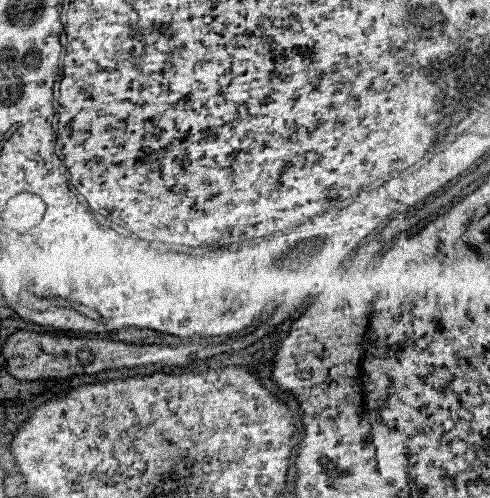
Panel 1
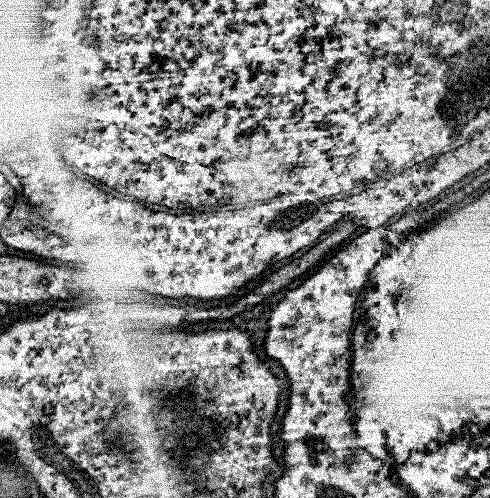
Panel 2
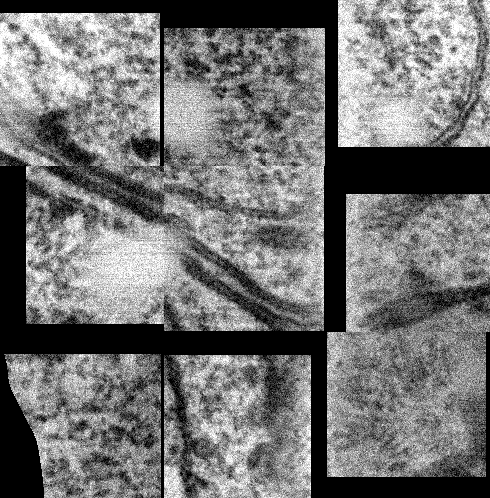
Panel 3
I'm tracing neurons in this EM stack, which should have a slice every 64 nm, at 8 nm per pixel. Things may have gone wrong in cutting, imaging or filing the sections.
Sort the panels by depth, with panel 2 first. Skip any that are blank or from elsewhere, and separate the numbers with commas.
2, 1, 3

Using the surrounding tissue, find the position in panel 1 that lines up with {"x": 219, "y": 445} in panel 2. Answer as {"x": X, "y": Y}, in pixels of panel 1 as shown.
{"x": 242, "y": 478}

